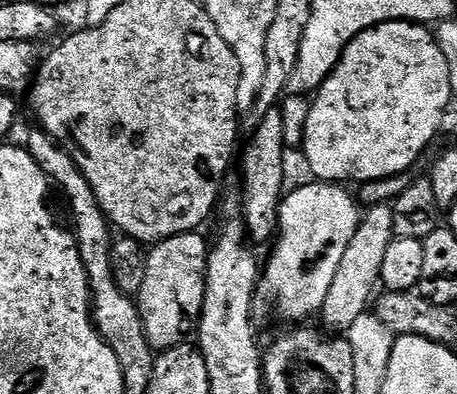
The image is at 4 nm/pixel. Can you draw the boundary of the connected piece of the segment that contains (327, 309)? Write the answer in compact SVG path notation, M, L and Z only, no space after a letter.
M370 204L361 214L361 222L347 243L347 252L339 265L339 271L335 271L335 279L331 283L331 291L327 291L327 299L323 299L319 316L329 331L348 331L355 319L363 315L370 308L374 300L373 288L378 288L381 272L383 271L383 259L387 247L391 247L394 241L392 229L392 204Z

